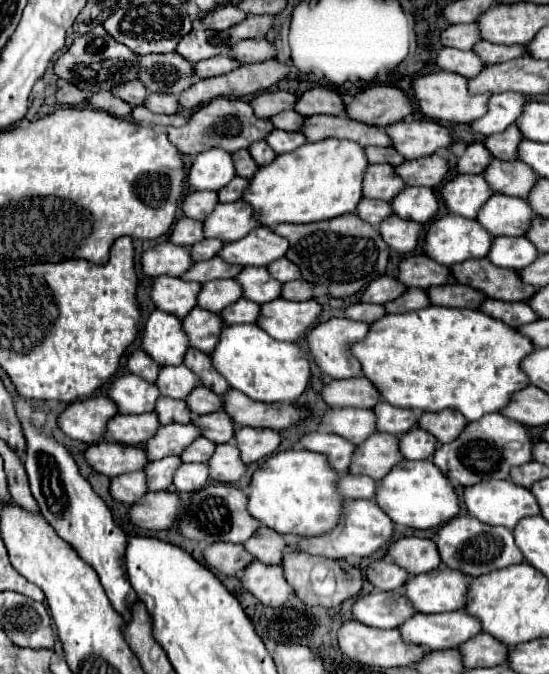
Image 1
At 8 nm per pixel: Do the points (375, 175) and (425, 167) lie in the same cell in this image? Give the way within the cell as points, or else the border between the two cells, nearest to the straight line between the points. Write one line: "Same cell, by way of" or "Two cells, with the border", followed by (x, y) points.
Two cells, with the border (395, 167), (396, 174), (398, 174), (398, 176), (401, 176), (402, 180), (407, 185)

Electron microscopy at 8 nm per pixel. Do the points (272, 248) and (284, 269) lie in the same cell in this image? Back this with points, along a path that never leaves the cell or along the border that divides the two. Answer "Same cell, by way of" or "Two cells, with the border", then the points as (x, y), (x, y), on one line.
Two cells, with the border (268, 267), (270, 264), (273, 264), (274, 262), (277, 262), (278, 260), (281, 260), (282, 258), (286, 257)

